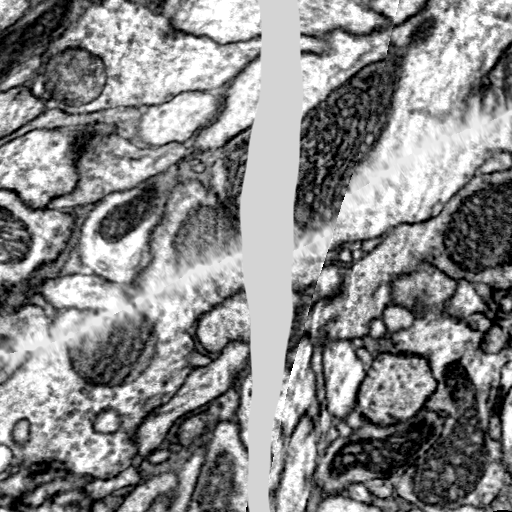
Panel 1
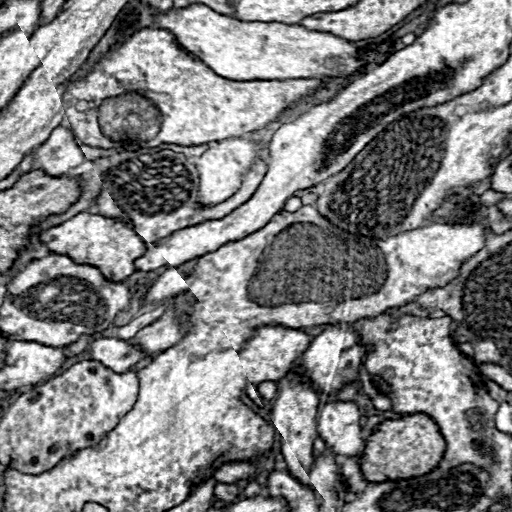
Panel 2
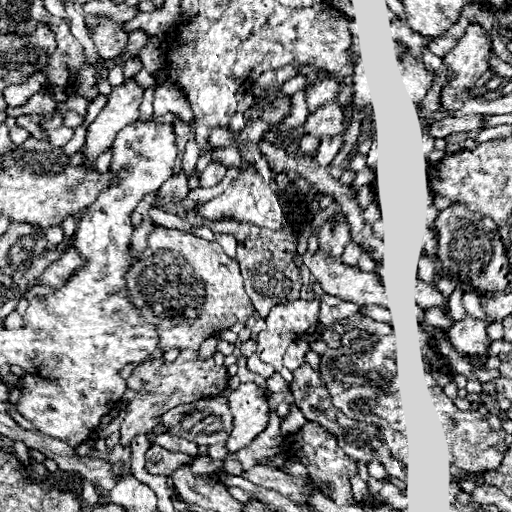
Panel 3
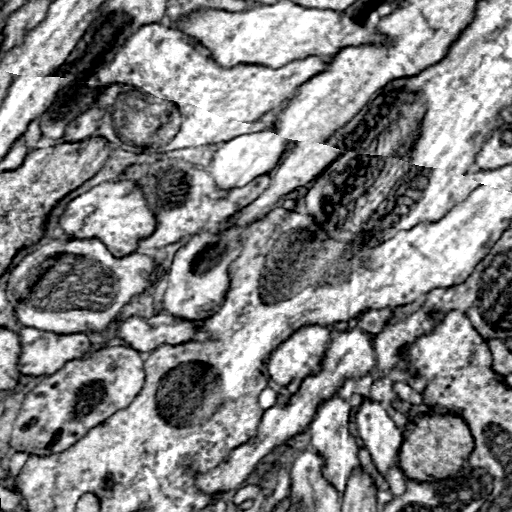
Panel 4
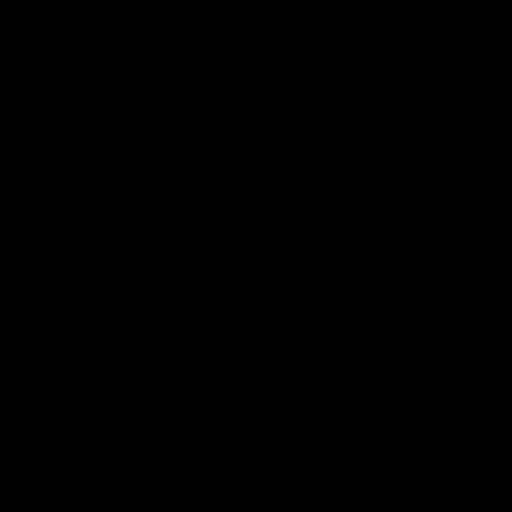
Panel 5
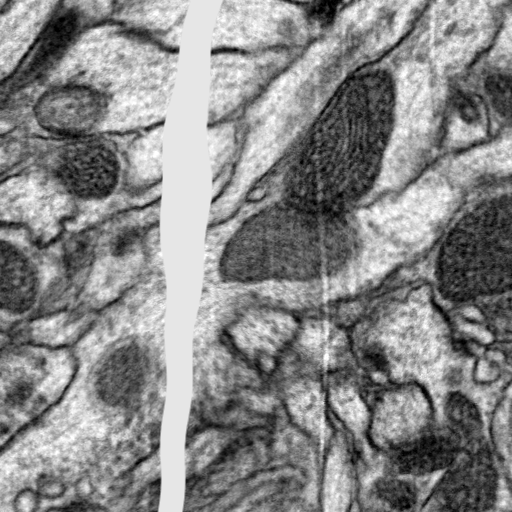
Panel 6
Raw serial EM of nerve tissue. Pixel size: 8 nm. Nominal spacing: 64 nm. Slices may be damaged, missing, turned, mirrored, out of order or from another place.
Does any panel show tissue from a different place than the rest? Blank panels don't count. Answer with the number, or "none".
3

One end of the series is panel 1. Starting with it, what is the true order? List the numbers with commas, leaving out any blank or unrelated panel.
1, 4, 6, 2

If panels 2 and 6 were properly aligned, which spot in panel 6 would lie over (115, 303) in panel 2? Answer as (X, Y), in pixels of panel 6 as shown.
(41, 276)

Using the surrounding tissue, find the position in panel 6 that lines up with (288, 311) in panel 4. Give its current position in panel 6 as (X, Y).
(253, 293)

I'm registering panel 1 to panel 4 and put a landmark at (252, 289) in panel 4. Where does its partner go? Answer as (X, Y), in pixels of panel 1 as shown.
(165, 255)

